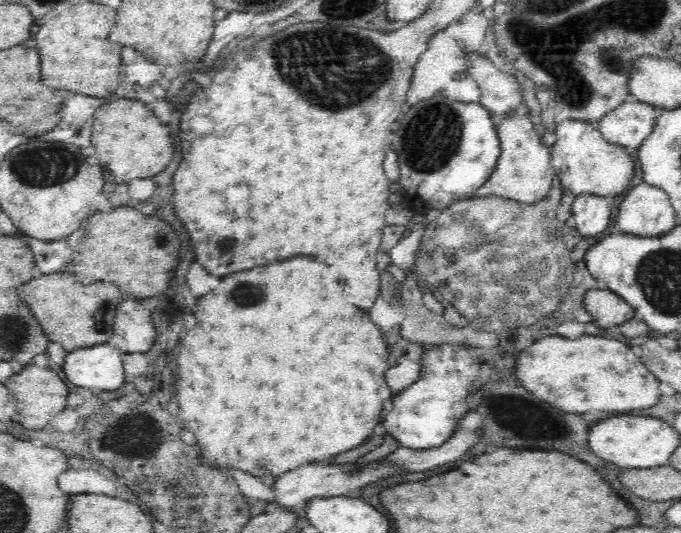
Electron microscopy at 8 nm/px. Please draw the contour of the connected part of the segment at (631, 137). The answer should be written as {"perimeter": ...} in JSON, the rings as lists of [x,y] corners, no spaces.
{"perimeter":[[[626,100],[599,120],[598,130],[608,142],[638,148],[656,126],[658,111],[652,105]]]}

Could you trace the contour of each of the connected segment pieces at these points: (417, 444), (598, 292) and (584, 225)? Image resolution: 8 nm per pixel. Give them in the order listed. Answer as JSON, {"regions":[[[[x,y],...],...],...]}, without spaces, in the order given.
{"regions":[[[[424,346],[420,373],[422,378],[396,396],[394,408],[382,422],[384,434],[394,438],[404,448],[434,448],[450,438],[454,422],[468,410],[466,394],[470,382],[478,374],[478,362],[472,360],[466,348],[458,346]]],[[[602,286],[586,291],[583,306],[592,315],[592,323],[600,329],[620,326],[635,317],[635,310],[629,303]]],[[[582,194],[574,199],[571,216],[576,221],[576,228],[584,236],[596,236],[610,226],[612,212],[610,198],[598,197],[592,194]]]]}

